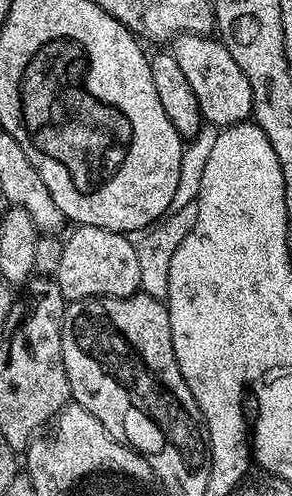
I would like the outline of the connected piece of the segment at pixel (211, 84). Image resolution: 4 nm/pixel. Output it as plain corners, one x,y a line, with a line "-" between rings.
181,34
170,39
169,52
173,60
177,60
181,72
185,72
193,88
193,96
197,96
204,123
222,128
236,126
238,122
248,121
252,117
253,92
249,88
249,80
245,72
237,68
237,60
229,56
229,48
225,48
218,37

